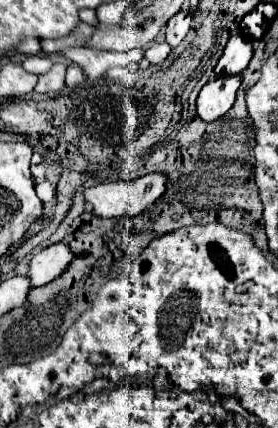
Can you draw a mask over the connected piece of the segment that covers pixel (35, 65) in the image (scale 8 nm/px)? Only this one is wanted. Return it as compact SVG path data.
M27 56L25 60L23 60L23 68L27 70L27 72L31 72L31 74L37 74L37 76L41 76L41 74L45 74L45 72L49 72L49 68L53 66L53 60L49 58L49 56Z

